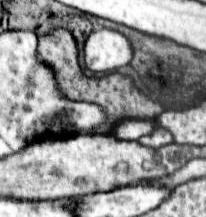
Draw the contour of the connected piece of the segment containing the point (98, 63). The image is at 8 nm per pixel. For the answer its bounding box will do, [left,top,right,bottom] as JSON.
[84,29,132,75]

